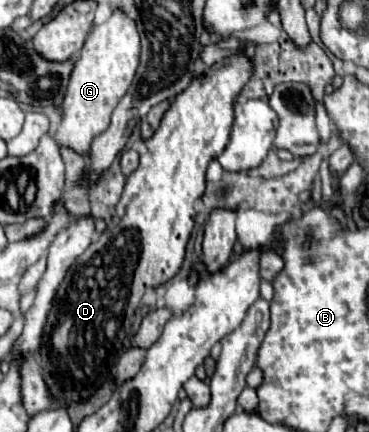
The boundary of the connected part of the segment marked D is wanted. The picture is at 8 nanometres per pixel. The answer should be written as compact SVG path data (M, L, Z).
M245 52L215 62L197 74L189 88L171 102L155 134L145 140L147 152L141 154L139 168L127 178L111 226L99 242L93 242L77 258L65 276L61 290L57 290L57 298L53 300L53 310L49 312L49 322L45 326L45 346L41 346L39 352L39 366L55 400L85 400L109 380L115 362L123 354L135 310L139 308L145 290L157 288L179 272L187 240L195 226L193 202L205 192L205 172L209 162L217 158L229 144L235 120L233 106L253 72L253 60Z

